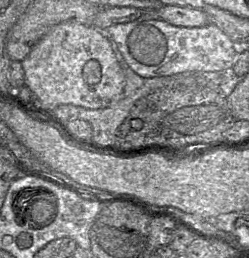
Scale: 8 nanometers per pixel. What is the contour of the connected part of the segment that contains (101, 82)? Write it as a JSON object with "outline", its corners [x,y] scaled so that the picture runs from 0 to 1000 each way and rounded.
{"outline":[[[301,81],[249,85],[201,109],[84,236],[84,252],[96,271],[96,329],[133,360],[145,399],[209,426],[265,403],[349,422],[426,419],[478,384],[502,333],[502,295],[454,163],[378,101]]]}

